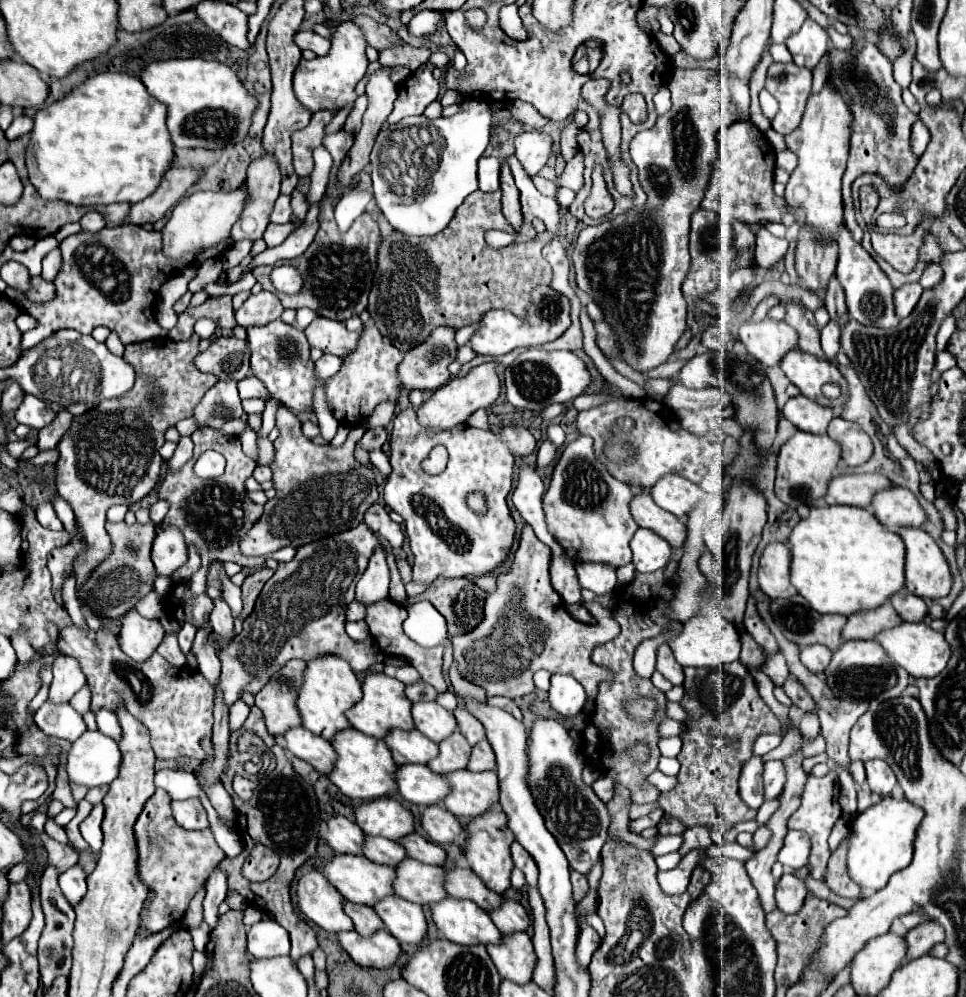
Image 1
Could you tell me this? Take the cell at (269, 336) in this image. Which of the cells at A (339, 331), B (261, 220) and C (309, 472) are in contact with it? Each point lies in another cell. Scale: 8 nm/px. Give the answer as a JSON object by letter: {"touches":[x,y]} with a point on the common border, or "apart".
{"A":{"touches":[306,339]},"B":"apart","C":{"touches":[286,406]}}

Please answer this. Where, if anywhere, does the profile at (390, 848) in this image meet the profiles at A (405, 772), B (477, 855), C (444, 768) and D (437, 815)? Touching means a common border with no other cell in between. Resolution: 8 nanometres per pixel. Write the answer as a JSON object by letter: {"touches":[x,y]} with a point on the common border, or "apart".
{"A":"apart","B":"apart","C":"apart","D":"apart"}

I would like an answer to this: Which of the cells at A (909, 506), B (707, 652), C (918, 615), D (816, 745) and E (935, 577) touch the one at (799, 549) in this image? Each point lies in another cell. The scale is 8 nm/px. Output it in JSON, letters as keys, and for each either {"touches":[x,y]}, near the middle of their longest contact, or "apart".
{"A":{"touches":[881,521]},"B":"apart","C":{"touches":[895,593]},"D":"apart","E":{"touches":[904,558]}}

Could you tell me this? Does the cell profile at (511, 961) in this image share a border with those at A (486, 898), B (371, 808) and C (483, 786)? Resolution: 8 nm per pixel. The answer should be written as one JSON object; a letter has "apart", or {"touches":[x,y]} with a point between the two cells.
{"A":"apart","B":"apart","C":"apart"}

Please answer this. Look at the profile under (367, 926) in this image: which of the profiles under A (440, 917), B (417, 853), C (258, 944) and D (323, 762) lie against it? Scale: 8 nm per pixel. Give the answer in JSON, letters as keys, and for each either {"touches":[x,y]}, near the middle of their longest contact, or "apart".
{"A":"apart","B":"apart","C":"apart","D":"apart"}

